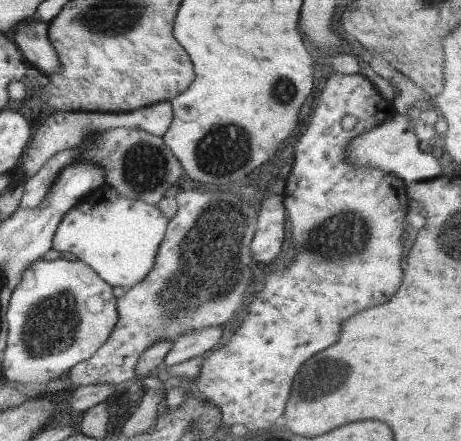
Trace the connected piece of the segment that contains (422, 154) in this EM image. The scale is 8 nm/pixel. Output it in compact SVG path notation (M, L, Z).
M395 113L392 118L385 120L381 126L375 126L369 131L362 132L348 142L346 156L354 166L373 166L383 172L394 174L408 185L415 181L425 181L438 177L442 173L441 165L435 154L431 153L415 134L409 122L408 114Z

